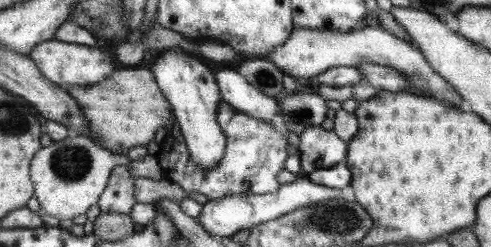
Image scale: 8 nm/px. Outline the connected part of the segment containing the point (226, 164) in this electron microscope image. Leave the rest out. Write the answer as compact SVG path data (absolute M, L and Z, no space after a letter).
M221 100L218 107L218 123L227 135L227 152L216 169L200 169L190 157L181 127L172 120L168 134L160 144L155 157L159 161L165 180L179 185L185 192L201 193L209 200L219 200L235 195L265 195L279 188L277 173L282 172L287 159L287 139L277 133L269 122L241 113L235 106Z

